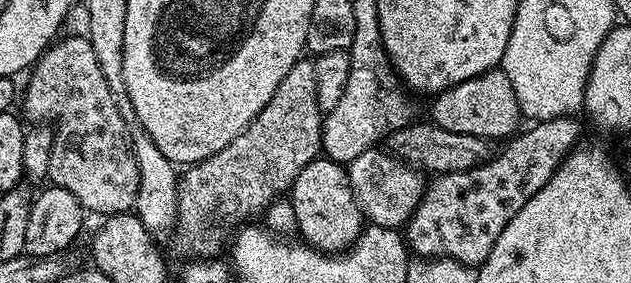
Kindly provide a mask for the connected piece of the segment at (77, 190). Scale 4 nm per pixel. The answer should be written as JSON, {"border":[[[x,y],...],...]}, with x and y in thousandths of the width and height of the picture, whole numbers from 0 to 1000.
{"border":[[[135,124],[89,141],[68,177],[54,258],[62,286],[74,286],[79,272],[113,272],[100,375],[94,385],[94,431],[84,442],[87,488],[78,548],[74,640],[86,664],[109,675],[139,756],[209,749],[217,703],[220,608],[208,530],[204,435],[192,406],[166,265],[160,265],[144,141]]]}

